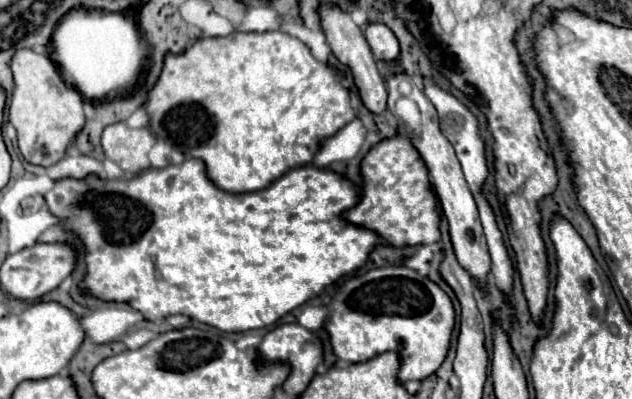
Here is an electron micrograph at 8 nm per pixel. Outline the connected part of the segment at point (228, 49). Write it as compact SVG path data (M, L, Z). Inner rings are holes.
M233 32L223 38L199 38L189 50L185 50L181 54L171 54L171 52L165 54L163 70L161 70L155 86L149 90L149 96L143 104L143 108L149 116L149 130L157 136L157 140L161 140L161 142L167 140L173 148L181 150L183 154L187 154L191 158L201 158L205 162L209 180L213 180L213 184L225 192L255 192L257 188L265 188L265 184L269 184L269 180L275 180L277 176L285 174L289 168L309 164L309 156L313 156L313 152L317 152L317 140L321 140L321 136L333 136L333 132L337 132L337 128L343 128L349 120L355 118L351 104L349 104L349 92L341 86L333 68L319 62L301 40L297 40L285 32L263 32L263 34Z

